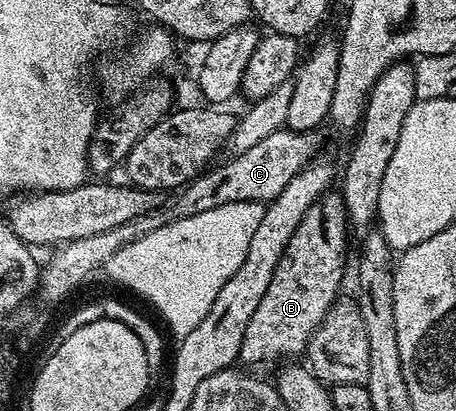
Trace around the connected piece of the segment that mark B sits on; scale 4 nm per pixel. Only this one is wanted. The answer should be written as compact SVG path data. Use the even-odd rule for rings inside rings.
M330 191L317 198L317 204L310 207L307 215L303 215L299 227L295 227L295 233L291 235L275 267L275 273L271 275L271 284L267 291L263 291L263 299L259 299L255 315L251 315L251 323L247 323L239 358L242 366L253 367L249 365L293 359L296 358L293 357L296 353L304 354L308 350L311 335L321 325L321 320L325 318L333 302L338 300L340 293L337 292L341 289L341 276L345 273L345 248L349 245L349 237L351 238L351 226L340 192Z

